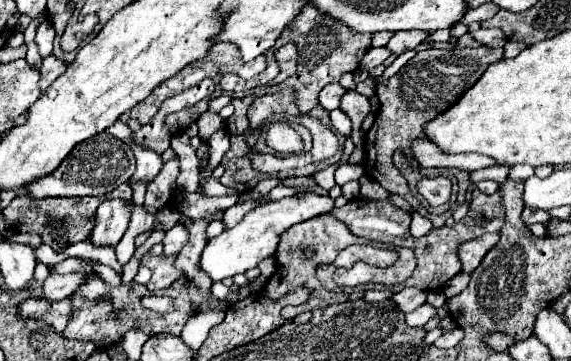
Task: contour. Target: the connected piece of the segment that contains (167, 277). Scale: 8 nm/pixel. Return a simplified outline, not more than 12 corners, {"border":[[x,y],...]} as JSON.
{"border":[[145,254],[141,264],[153,272],[151,292],[171,286],[181,272],[175,256]]}

